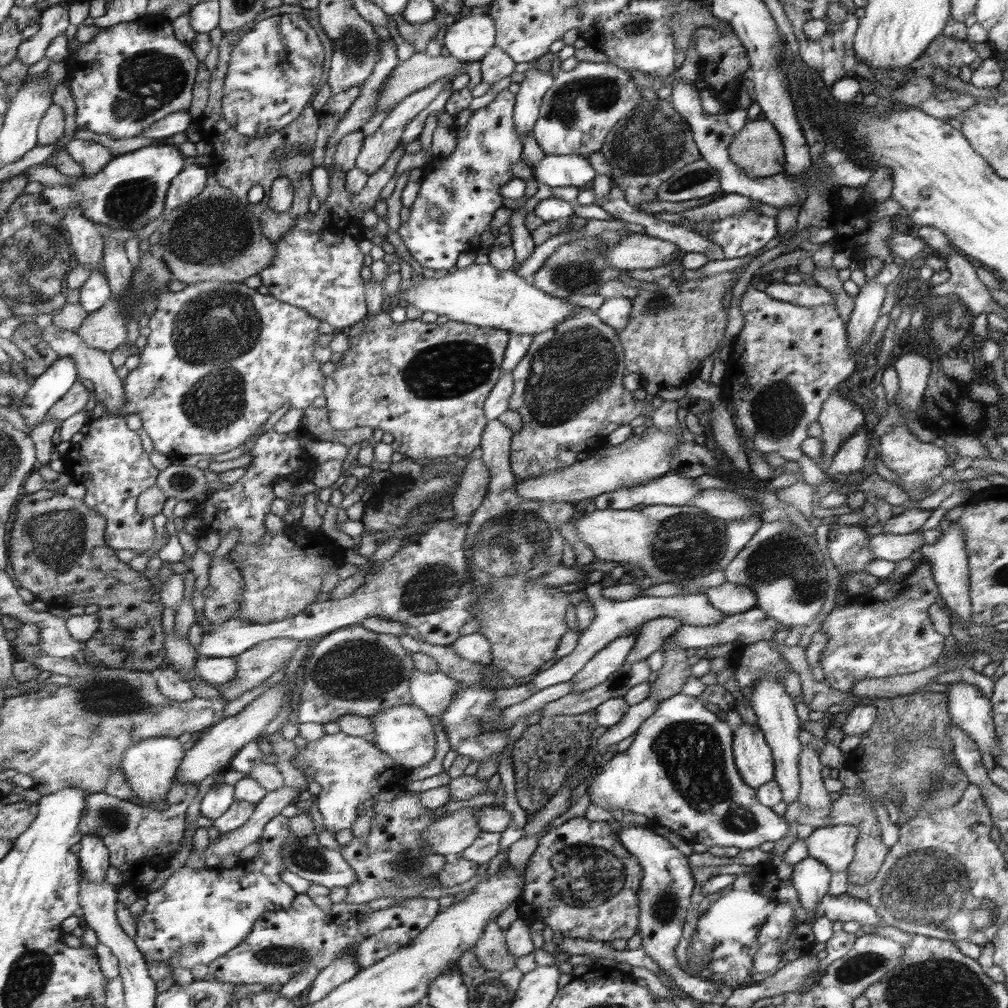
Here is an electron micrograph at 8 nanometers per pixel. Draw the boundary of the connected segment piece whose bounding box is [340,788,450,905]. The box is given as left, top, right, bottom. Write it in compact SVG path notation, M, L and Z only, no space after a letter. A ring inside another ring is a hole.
M404 788L404 795L397 795L389 802L375 801L369 836L354 837L346 845L340 846L342 857L356 875L354 884L347 888L344 903L359 905L387 896L410 898L423 890L432 889L434 877L448 864L450 857L436 854L432 846L422 839L422 833L438 819L435 818L436 810L424 808L420 800L420 792Z

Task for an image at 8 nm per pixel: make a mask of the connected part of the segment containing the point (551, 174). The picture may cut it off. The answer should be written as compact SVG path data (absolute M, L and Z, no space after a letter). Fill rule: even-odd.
M577 154L545 155L530 168L533 170L535 180L548 184L550 188L580 188L597 175L589 159Z

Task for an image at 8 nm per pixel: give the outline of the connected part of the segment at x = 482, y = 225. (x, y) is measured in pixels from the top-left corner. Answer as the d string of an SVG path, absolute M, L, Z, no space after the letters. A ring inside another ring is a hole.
M508 89L496 94L496 98L487 106L478 108L470 116L468 123L463 128L455 130L456 148L450 155L435 160L426 165L423 171L422 184L416 201L412 204L410 219L398 228L398 235L410 255L422 265L436 271L445 273L459 260L463 253L478 252L480 246L480 234L490 226L494 212L498 210L498 204L502 207L502 194L500 188L512 180L512 166L522 156L522 143L519 138L519 128L516 127L515 94ZM430 208L441 209L441 216L435 220L428 218Z

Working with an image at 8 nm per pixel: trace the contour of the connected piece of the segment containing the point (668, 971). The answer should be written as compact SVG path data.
M620 822L620 827L615 834L638 858L642 866L643 877L638 889L638 906L640 906L638 930L642 936L641 945L645 953L653 958L660 969L665 972L667 981L684 997L690 998L698 1006L705 1002L724 1004L724 1001L728 1000L732 994L730 986L688 975L677 960L676 949L682 940L686 913L690 910L690 896L696 886L688 858L680 854L680 850L676 850L666 838L662 838L660 834L654 834L652 829L644 828L643 824Z

